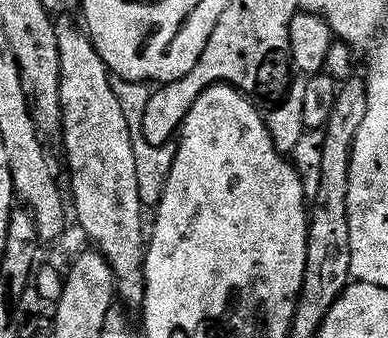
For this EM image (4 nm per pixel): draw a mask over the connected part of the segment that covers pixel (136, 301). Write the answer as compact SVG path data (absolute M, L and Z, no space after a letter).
M63 21L57 23L61 126L65 155L69 158L69 175L73 178L71 207L77 210L77 219L93 242L90 244L109 263L116 298L130 312L136 313L145 306L147 223L145 227L141 220L139 177L135 177L135 149L131 145L133 127L113 88L114 80L93 47L92 38L78 27Z

